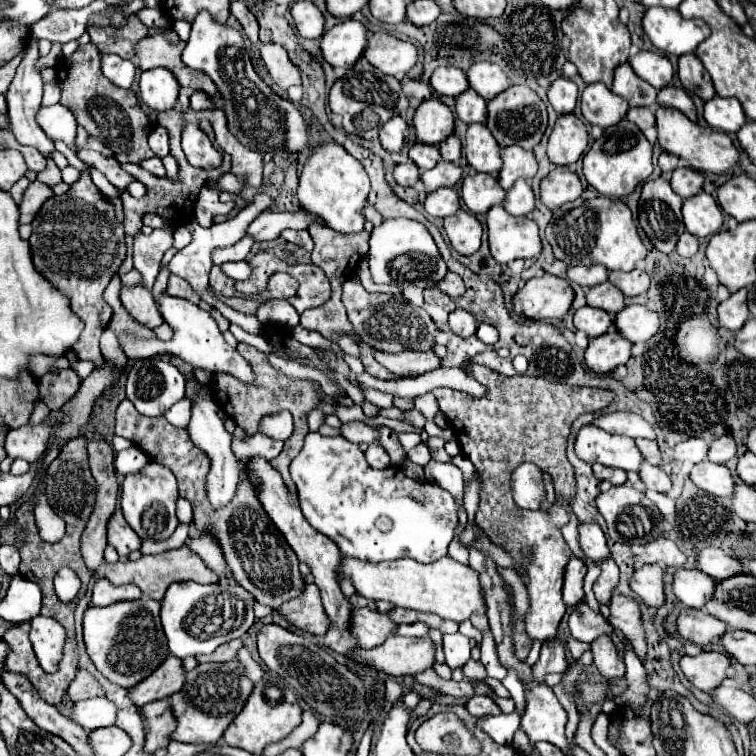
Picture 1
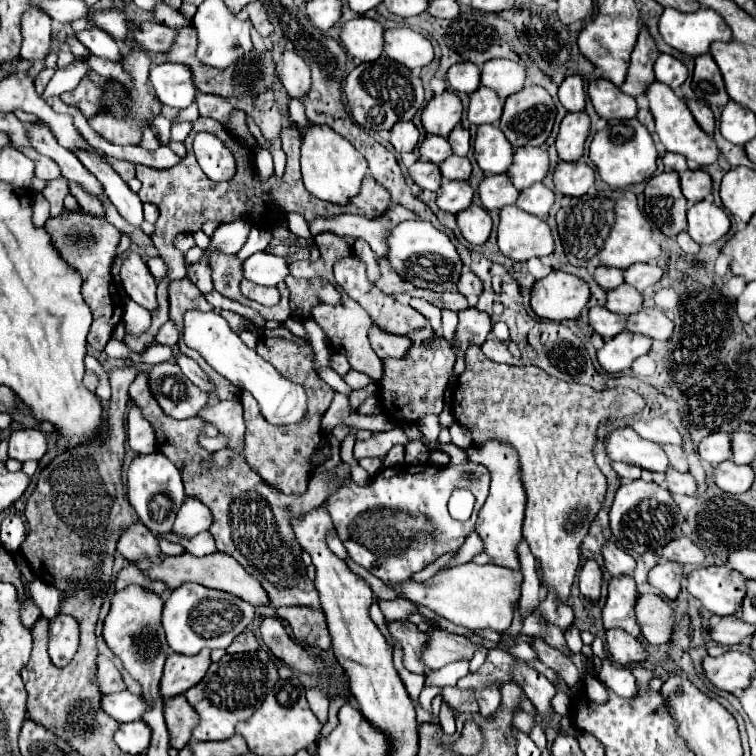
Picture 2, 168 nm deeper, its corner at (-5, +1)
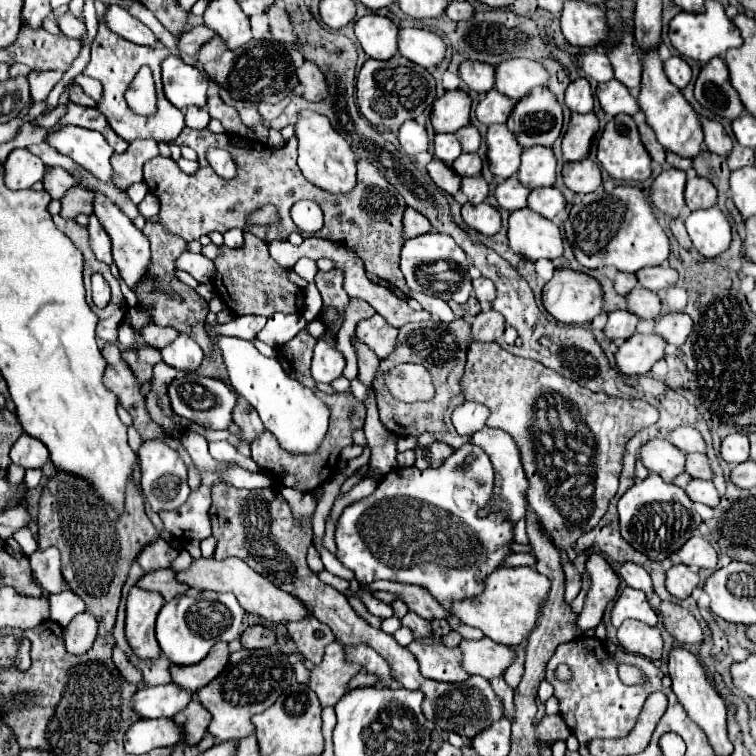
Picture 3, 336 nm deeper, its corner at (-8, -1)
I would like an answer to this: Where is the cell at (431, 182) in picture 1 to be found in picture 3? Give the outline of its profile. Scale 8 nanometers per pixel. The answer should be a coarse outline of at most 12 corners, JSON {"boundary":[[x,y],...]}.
{"boundary":[[460,154],[452,170],[462,178],[480,176],[478,154]]}

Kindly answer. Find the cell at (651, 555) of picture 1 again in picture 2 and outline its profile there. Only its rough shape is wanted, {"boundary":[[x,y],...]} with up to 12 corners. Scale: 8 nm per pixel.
{"boundary":[[689,538],[663,548],[663,558],[701,566],[705,552]]}

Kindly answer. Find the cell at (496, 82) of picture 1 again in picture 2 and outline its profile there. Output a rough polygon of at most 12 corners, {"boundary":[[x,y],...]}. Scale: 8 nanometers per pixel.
{"boundary":[[489,60],[481,84],[501,100],[525,86],[527,70],[513,60]]}

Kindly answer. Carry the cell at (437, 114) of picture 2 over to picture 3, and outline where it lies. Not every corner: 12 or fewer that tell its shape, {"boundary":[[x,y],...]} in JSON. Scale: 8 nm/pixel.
{"boundary":[[462,90],[440,96],[430,114],[434,132],[452,134],[470,122]]}

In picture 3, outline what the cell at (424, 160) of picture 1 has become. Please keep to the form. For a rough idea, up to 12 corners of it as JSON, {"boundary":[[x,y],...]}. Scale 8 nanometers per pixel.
{"boundary":[[436,134],[434,158],[450,166],[460,156],[454,134]]}

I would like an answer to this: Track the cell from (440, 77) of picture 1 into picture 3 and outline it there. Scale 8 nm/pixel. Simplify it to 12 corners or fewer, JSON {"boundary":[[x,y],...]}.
{"boundary":[[462,62],[464,84],[484,94],[494,86],[494,68]]}

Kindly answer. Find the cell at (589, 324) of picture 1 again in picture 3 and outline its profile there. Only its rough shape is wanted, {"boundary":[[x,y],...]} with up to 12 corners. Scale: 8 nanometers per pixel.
{"boundary":[[626,310],[608,312],[604,334],[608,340],[626,340],[638,318]]}

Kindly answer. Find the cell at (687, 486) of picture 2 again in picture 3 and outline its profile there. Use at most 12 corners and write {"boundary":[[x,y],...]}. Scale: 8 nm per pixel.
{"boundary":[[694,478],[684,492],[692,502],[718,506],[718,492],[710,480]]}

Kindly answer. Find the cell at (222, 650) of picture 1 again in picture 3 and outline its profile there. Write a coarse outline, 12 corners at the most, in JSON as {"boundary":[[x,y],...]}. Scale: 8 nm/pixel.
{"boundary":[[248,626],[242,648],[270,648],[276,634],[264,626]]}

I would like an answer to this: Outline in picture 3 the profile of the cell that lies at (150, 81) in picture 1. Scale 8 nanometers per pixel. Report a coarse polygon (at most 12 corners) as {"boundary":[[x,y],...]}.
{"boundary":[[178,56],[162,62],[166,98],[206,106],[208,78]]}

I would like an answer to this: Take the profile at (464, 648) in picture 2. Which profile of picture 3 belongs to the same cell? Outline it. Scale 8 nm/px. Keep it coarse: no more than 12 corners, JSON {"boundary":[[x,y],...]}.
{"boundary":[[490,638],[462,640],[460,664],[486,680],[514,660]]}

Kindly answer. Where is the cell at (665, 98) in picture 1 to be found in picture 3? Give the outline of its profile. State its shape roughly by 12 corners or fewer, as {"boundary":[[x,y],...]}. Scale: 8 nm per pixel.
{"boundary":[[702,118],[704,142],[710,152],[726,156],[732,148],[722,124]]}

